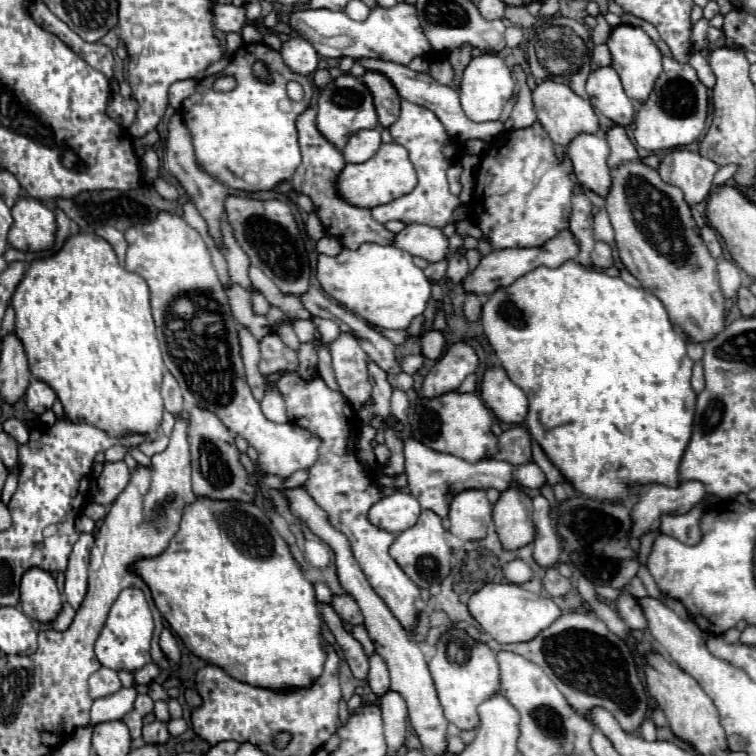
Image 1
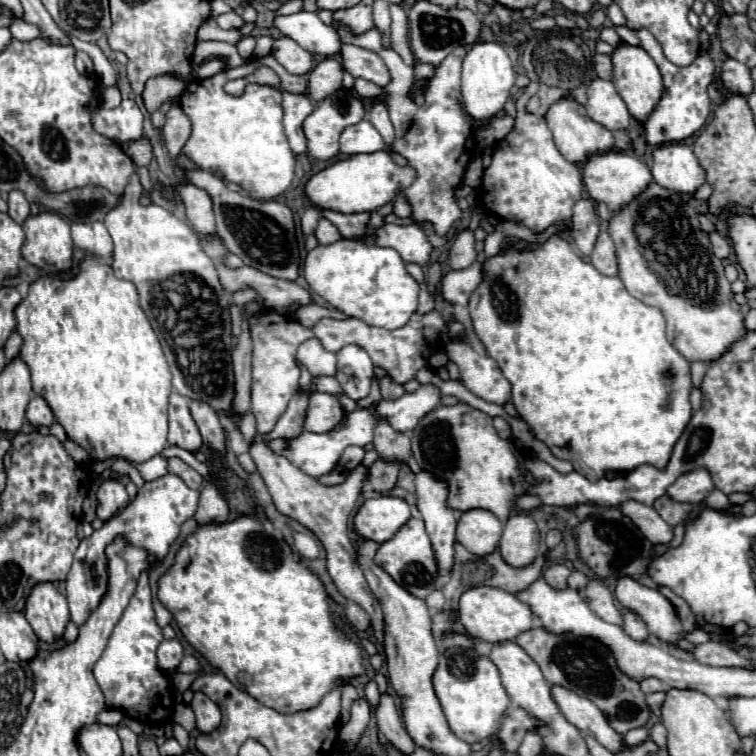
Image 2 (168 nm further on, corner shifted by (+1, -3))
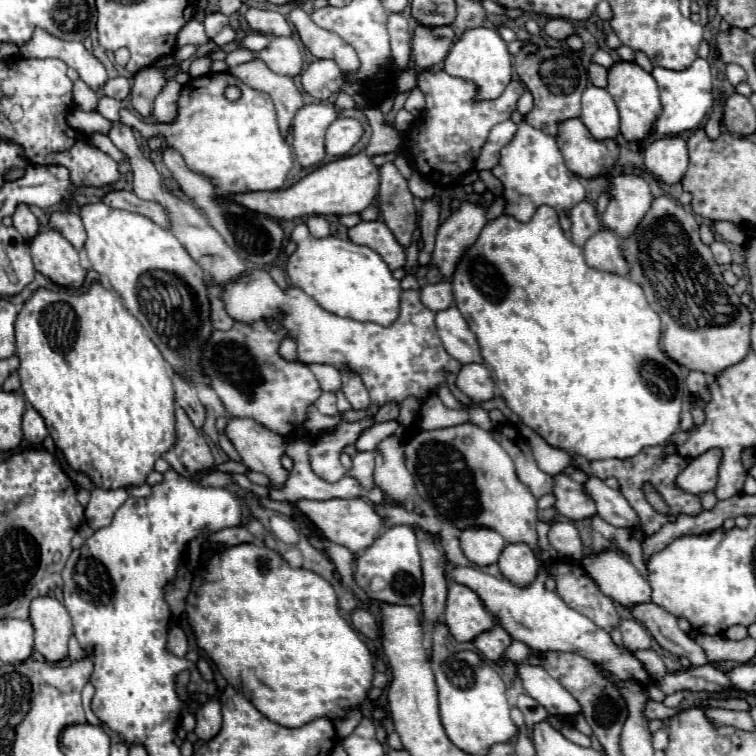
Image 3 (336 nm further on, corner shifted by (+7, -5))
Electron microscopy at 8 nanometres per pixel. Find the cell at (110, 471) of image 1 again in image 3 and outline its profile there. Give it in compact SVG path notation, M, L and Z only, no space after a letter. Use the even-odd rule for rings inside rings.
M92 489L90 503L86 505L86 523L96 531L112 523L114 513L128 499L126 489Z

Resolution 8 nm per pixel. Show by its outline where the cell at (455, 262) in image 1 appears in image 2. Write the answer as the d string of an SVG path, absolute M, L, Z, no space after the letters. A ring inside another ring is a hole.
M462 229L456 235L456 239L454 239L452 247L450 247L450 259L448 259L450 267L452 269L466 269L466 267L470 267L478 259L478 253L476 253L474 245L476 245L474 231Z

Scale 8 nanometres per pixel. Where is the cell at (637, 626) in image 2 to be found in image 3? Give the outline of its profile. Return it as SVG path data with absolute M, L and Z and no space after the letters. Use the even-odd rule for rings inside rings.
M622 619L620 621L620 631L622 631L622 643L624 643L626 649L630 649L630 651L650 649L652 635L648 633L648 629L640 621Z

